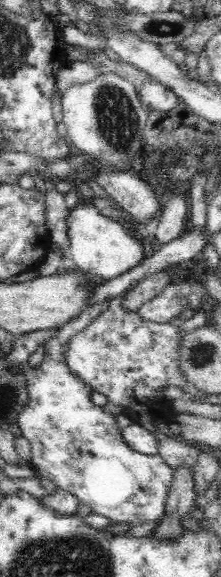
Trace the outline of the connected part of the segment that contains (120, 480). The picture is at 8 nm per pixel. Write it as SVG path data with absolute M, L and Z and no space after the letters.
M104 299L88 306L78 317L58 328L56 335L46 341L42 365L38 369L26 370L25 373L30 400L24 411L19 413L17 433L32 446L30 466L37 477L45 477L58 489L76 496L78 503L88 505L92 513L104 515L110 525L116 523L132 529L149 521L158 523L164 517L166 500L174 477L173 470L158 455L144 455L125 443L120 429L114 423L115 417L93 405L90 400L92 388L69 370L64 354L69 339L106 310L109 303L110 299Z

